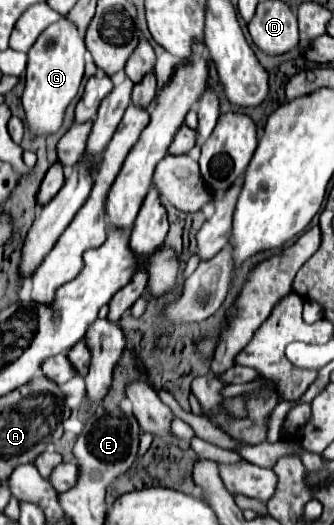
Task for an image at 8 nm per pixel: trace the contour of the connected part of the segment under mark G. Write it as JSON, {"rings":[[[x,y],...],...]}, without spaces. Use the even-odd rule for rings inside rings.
{"rings":[[[62,16],[56,24],[50,24],[46,28],[36,44],[28,50],[28,68],[26,68],[26,88],[22,94],[22,106],[26,110],[26,118],[30,124],[30,130],[34,134],[48,136],[56,132],[62,126],[64,110],[76,96],[82,76],[84,76],[84,36]]]}

